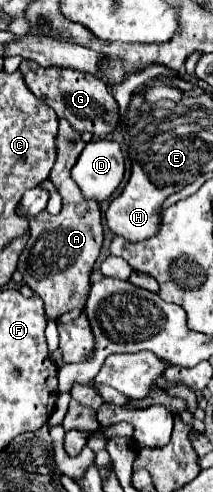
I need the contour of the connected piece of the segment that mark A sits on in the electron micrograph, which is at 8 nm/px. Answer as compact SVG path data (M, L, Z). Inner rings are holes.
M59 119L59 135L57 135L57 161L51 169L49 179L57 185L59 195L63 197L63 209L59 215L49 215L41 211L37 219L27 219L31 229L31 239L21 255L19 273L23 281L45 301L45 313L49 321L57 321L63 313L85 307L85 299L89 293L89 277L95 259L99 257L99 249L103 243L103 227L101 227L101 211L95 201L85 201L81 189L71 177L73 163L77 155L83 151L85 141L79 131L75 131L65 119Z

